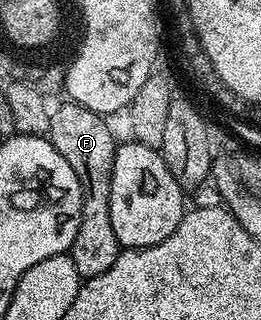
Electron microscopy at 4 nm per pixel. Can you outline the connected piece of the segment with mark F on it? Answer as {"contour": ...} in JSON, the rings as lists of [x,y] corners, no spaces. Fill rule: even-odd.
{"contour":[[[64,101],[60,108],[57,106],[53,110],[46,138],[52,142],[54,149],[58,149],[58,153],[62,153],[62,157],[66,157],[66,161],[70,161],[74,173],[80,179],[80,186],[84,188],[82,221],[78,229],[78,237],[72,242],[70,254],[81,280],[93,279],[106,273],[110,269],[110,265],[114,265],[114,261],[120,256],[122,250],[118,237],[114,237],[114,225],[110,225],[110,181],[118,144],[116,138],[110,133],[105,116],[86,109],[81,103],[71,101]]]}

